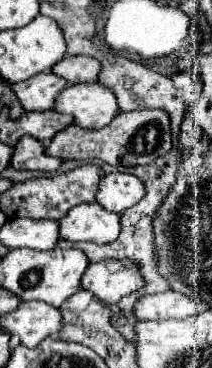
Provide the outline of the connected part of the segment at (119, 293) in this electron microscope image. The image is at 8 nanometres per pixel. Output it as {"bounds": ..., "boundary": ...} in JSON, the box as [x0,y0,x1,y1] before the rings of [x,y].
{"bounds":[81,259,145,305],"boundary":[[[105,259],[89,263],[81,287],[93,291],[105,305],[113,305],[121,297],[145,287],[145,279],[131,259]]]}

